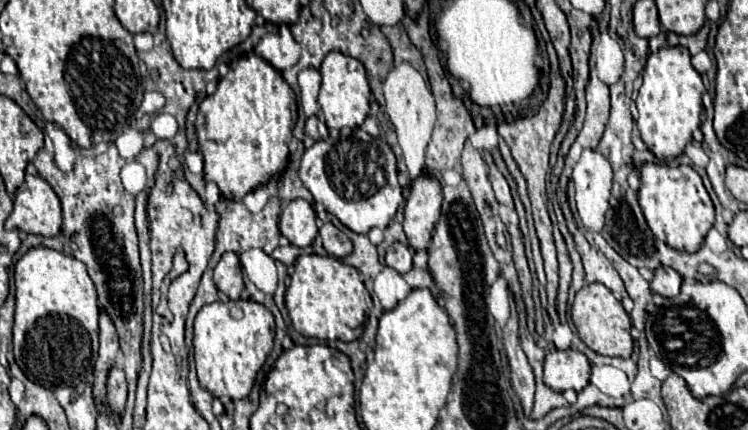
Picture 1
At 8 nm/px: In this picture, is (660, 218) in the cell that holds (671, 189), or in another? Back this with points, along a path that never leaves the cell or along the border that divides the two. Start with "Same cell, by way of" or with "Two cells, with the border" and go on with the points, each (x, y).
Same cell, by way of (665, 204)

